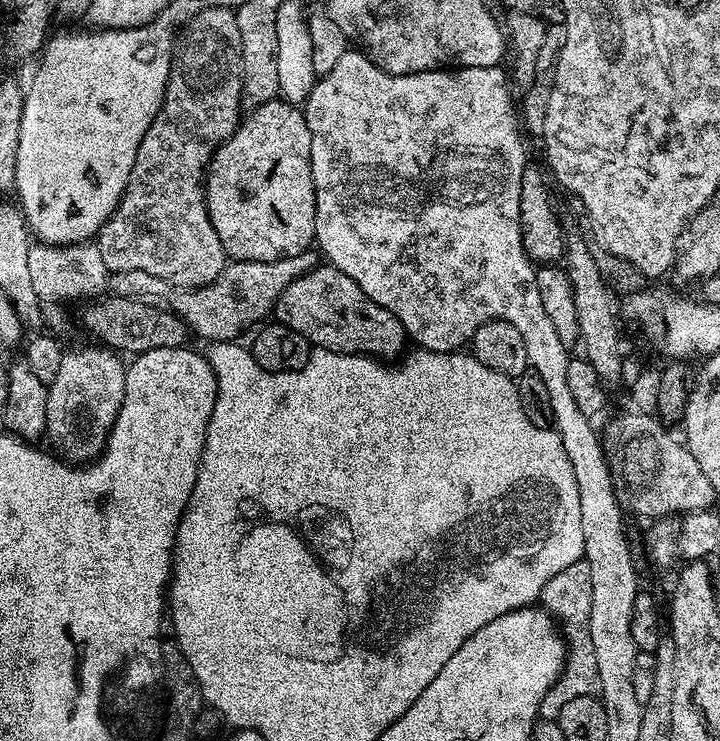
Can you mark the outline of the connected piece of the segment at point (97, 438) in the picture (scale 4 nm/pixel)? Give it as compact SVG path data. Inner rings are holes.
M107 346L95 347L65 351L58 378L48 385L46 436L52 439L51 447L60 448L59 455L69 462L91 462L103 453L124 401L128 381L125 361Z

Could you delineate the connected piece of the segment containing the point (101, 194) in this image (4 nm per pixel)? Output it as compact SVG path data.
M151 27L147 28L98 28L95 30L87 30L88 32L60 32L57 34L49 35L43 49L42 55L39 57L40 65L36 68L36 73L32 76L32 89L29 87L24 94L24 109L22 110L22 126L20 127L20 133L18 134L18 154L16 155L16 187L14 189L15 195L20 195L20 201L18 201L18 207L24 217L24 223L28 225L29 233L37 241L45 244L51 244L53 246L67 246L69 244L83 244L91 241L93 237L100 231L100 227L106 223L106 221L112 219L114 210L118 206L118 202L122 198L122 194L126 190L126 182L130 182L130 170L134 170L134 158L138 158L138 146L142 142L142 138L146 134L146 130L150 130L150 122L154 122L154 118L158 114L158 110L162 106L164 101L164 95L166 94L166 82L170 78L170 66L172 65L172 45L173 41L159 40L158 37L152 33Z

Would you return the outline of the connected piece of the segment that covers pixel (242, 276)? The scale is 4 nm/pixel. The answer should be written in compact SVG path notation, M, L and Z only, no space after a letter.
M309 250L274 262L250 262L249 260L228 262L225 263L222 274L218 274L218 278L214 278L212 284L193 289L175 288L164 279L157 278L146 271L120 271L109 277L109 289L115 296L134 298L135 301L146 302L147 305L170 309L178 314L178 318L185 320L189 329L195 335L197 332L204 342L214 340L236 342L241 339L240 335L247 328L255 329L257 325L267 321L273 315L278 298L286 290L286 286L294 282L294 278L302 278L302 274L317 267L318 256L316 260L315 255L317 256L315 251Z

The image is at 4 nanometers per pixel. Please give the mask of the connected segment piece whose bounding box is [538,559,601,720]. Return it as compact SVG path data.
M582 559L550 578L538 595L541 607L559 622L560 633L568 649L568 663L565 663L564 671L539 704L539 717L543 720L559 719L561 707L571 699L597 696L601 690L598 661L595 660L594 642L590 637L592 590L590 566Z

